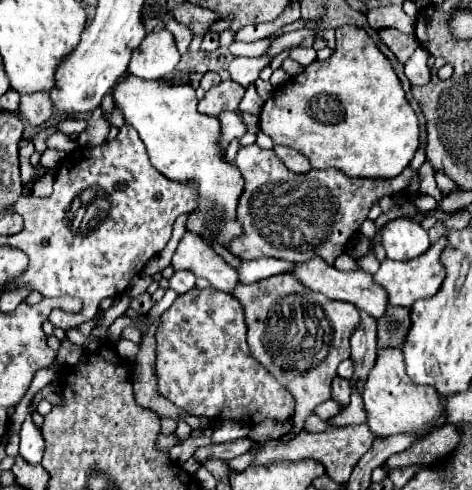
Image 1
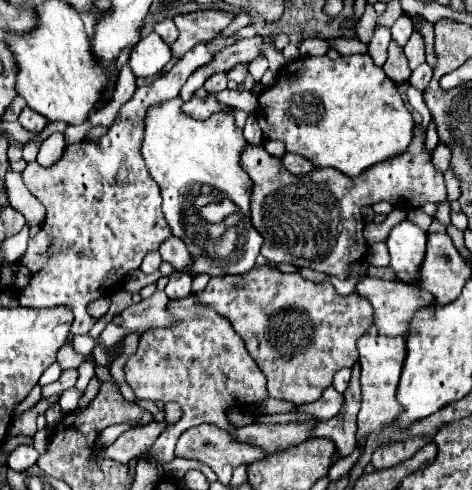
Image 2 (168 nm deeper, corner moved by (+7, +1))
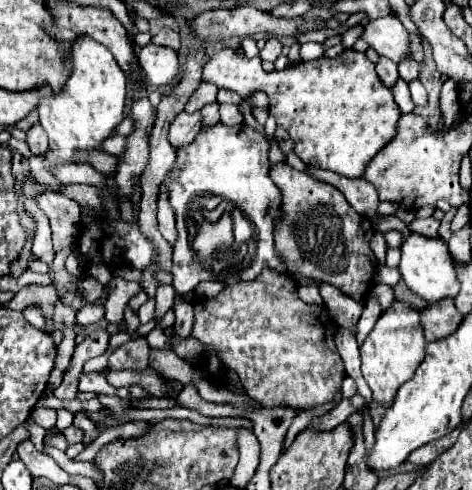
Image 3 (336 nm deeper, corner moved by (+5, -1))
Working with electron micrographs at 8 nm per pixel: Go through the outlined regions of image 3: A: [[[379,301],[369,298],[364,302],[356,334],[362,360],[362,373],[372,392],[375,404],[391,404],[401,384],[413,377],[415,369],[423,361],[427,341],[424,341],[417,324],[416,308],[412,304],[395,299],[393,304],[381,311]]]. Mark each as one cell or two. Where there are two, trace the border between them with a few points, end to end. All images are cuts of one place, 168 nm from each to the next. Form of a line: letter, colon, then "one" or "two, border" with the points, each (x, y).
A: two, border (382, 312), (372, 328), (360, 344)

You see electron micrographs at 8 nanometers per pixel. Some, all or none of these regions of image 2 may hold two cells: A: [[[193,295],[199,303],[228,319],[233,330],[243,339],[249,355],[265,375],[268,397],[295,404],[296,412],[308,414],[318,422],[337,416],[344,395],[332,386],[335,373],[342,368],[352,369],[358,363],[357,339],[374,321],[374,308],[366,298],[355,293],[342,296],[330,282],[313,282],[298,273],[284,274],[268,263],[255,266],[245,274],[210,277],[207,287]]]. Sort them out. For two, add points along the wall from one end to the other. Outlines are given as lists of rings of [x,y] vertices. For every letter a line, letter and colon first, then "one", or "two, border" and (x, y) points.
A: two, border (331, 386), (315, 401), (297, 405)

